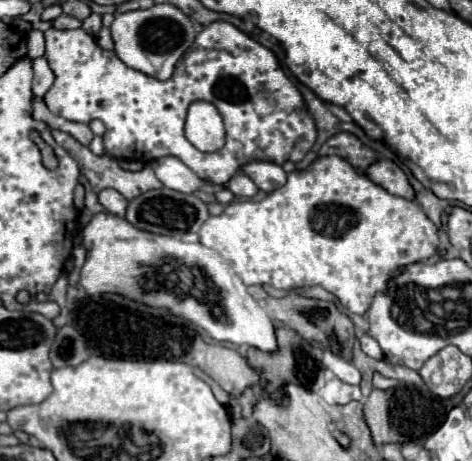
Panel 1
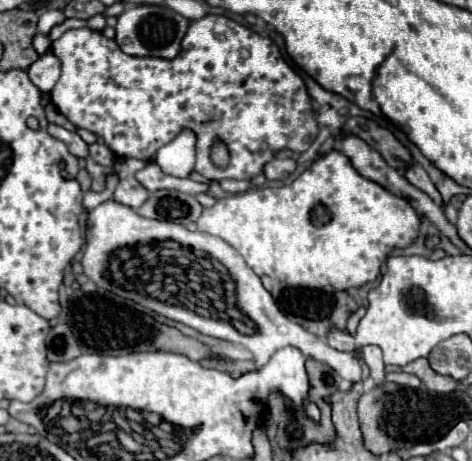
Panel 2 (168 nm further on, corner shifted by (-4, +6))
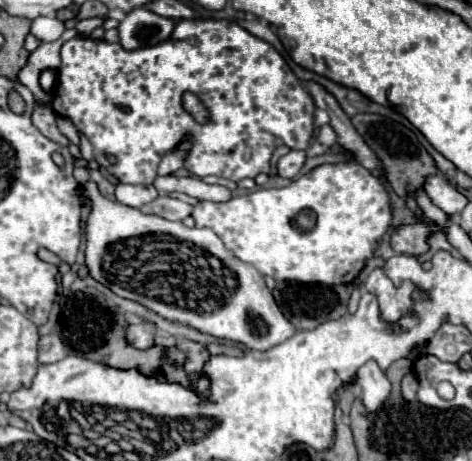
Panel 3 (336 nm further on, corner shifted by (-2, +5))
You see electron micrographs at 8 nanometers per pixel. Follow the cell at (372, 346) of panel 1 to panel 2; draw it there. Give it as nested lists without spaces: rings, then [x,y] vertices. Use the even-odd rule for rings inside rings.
[[[369,344],[369,346],[365,346],[365,348],[361,350],[361,356],[363,356],[363,360],[369,364],[369,368],[371,368],[371,378],[373,378],[377,384],[383,384],[383,380],[385,380],[385,372],[383,372],[385,364],[383,364],[383,352],[381,352],[381,348]]]

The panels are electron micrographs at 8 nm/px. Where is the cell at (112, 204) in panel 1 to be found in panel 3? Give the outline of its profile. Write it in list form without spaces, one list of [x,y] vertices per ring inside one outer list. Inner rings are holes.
[[[119,183],[115,189],[115,197],[119,203],[129,205],[129,207],[141,207],[145,203],[151,203],[153,199],[157,199],[159,191],[149,185],[127,185],[127,183]]]

